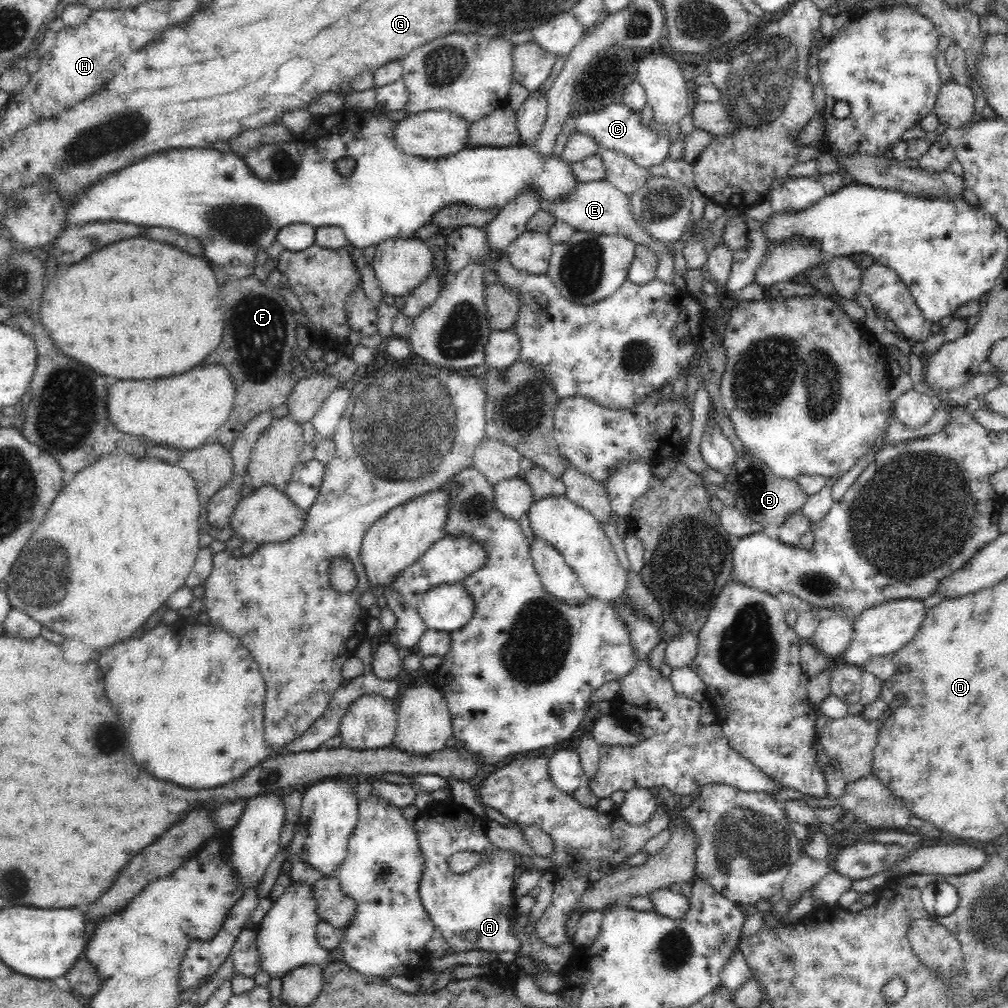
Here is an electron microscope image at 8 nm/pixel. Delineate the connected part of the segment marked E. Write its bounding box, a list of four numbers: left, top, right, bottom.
[546,180,675,284]

